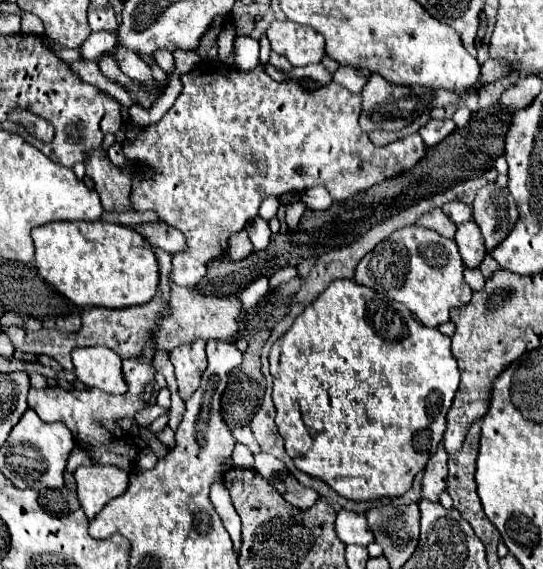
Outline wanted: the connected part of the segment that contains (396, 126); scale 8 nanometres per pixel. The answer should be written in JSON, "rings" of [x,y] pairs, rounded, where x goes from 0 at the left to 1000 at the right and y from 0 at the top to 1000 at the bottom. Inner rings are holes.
{"rings":[[[685,130],[667,158],[667,200],[663,200],[663,221],[670,232],[685,232],[692,225],[729,232],[751,221],[759,211],[777,204],[781,197],[792,197],[799,190],[818,190],[825,183],[843,183],[851,172],[843,165],[829,165],[825,158],[785,158],[777,151],[726,151],[711,144],[700,130]]]}

